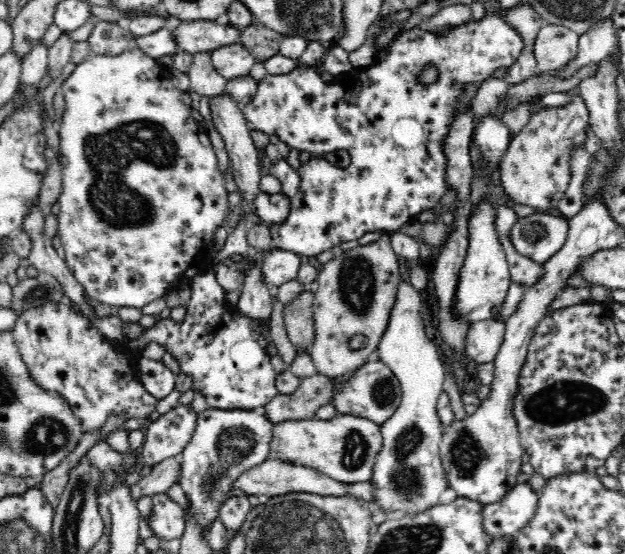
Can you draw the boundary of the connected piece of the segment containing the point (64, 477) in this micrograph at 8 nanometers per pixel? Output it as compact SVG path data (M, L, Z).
M99 430L85 432L78 445L53 470L46 472L42 478L40 489L45 495L47 503L54 508L59 505L60 496L67 486L71 468L75 467L75 464L79 464L79 460L86 456L89 449L95 446L99 440Z

